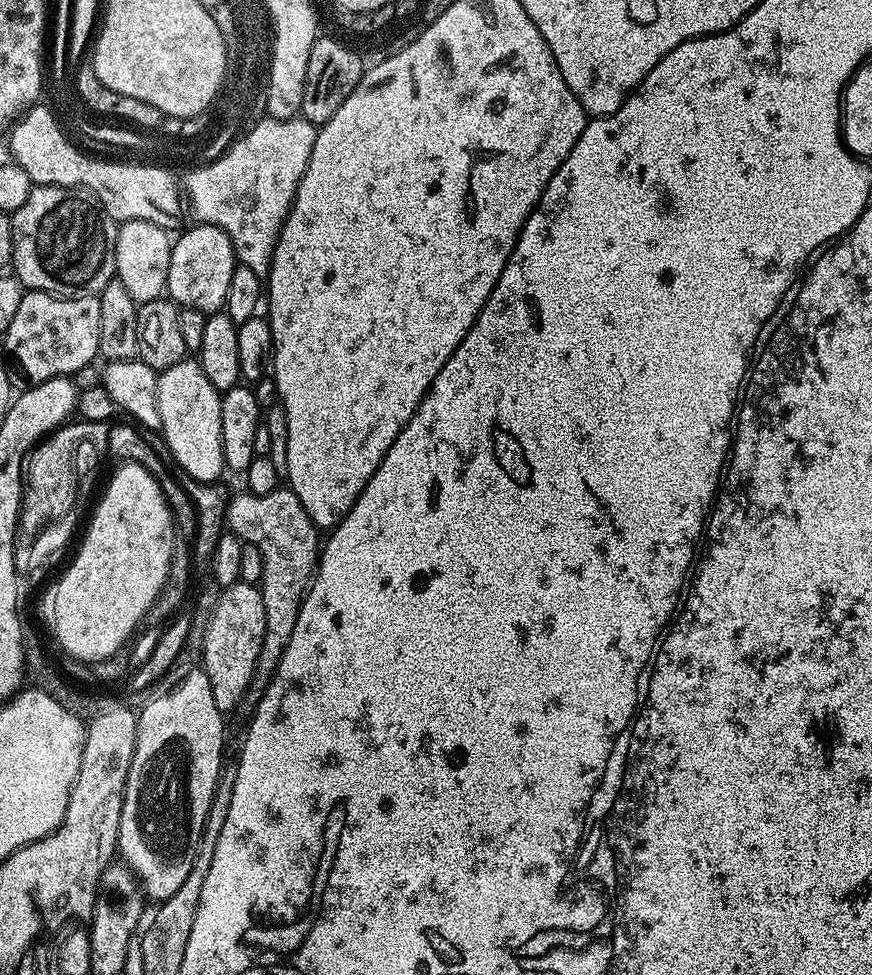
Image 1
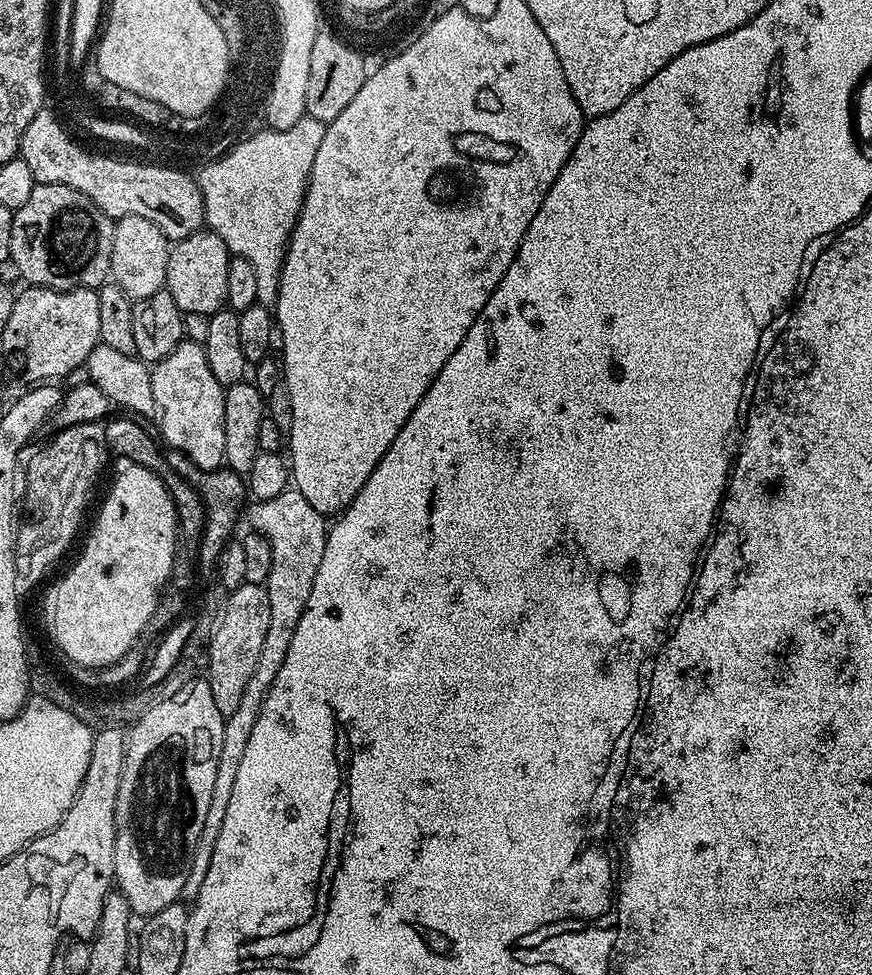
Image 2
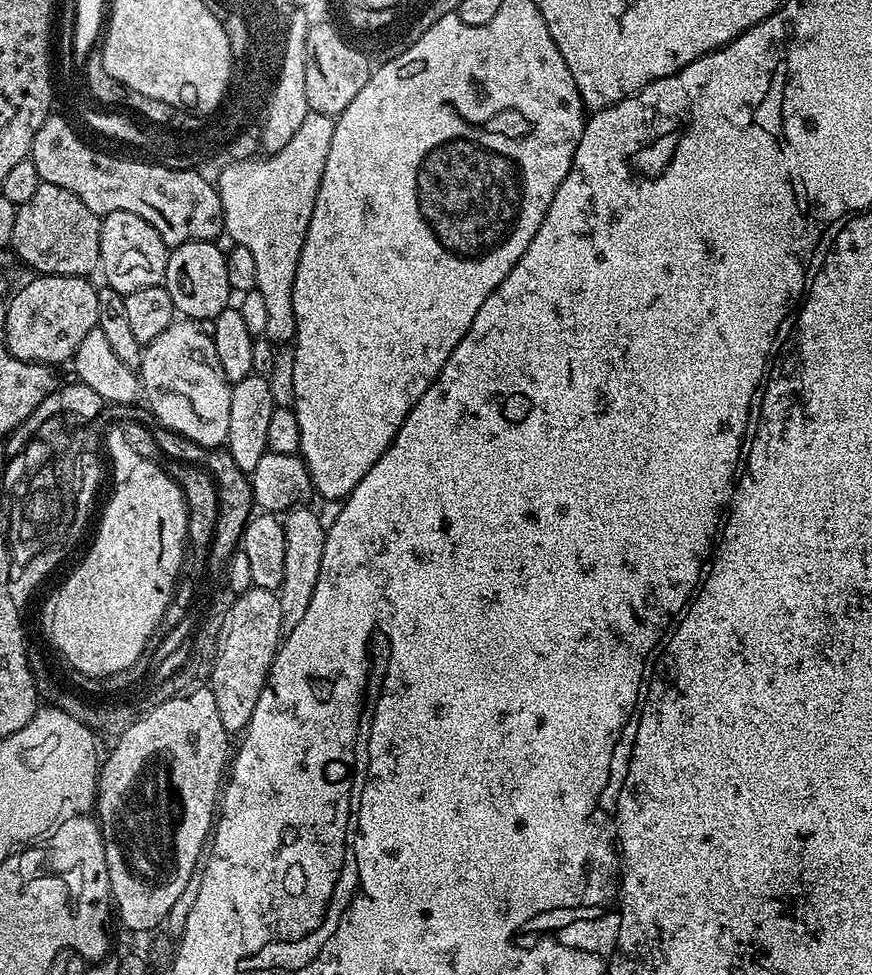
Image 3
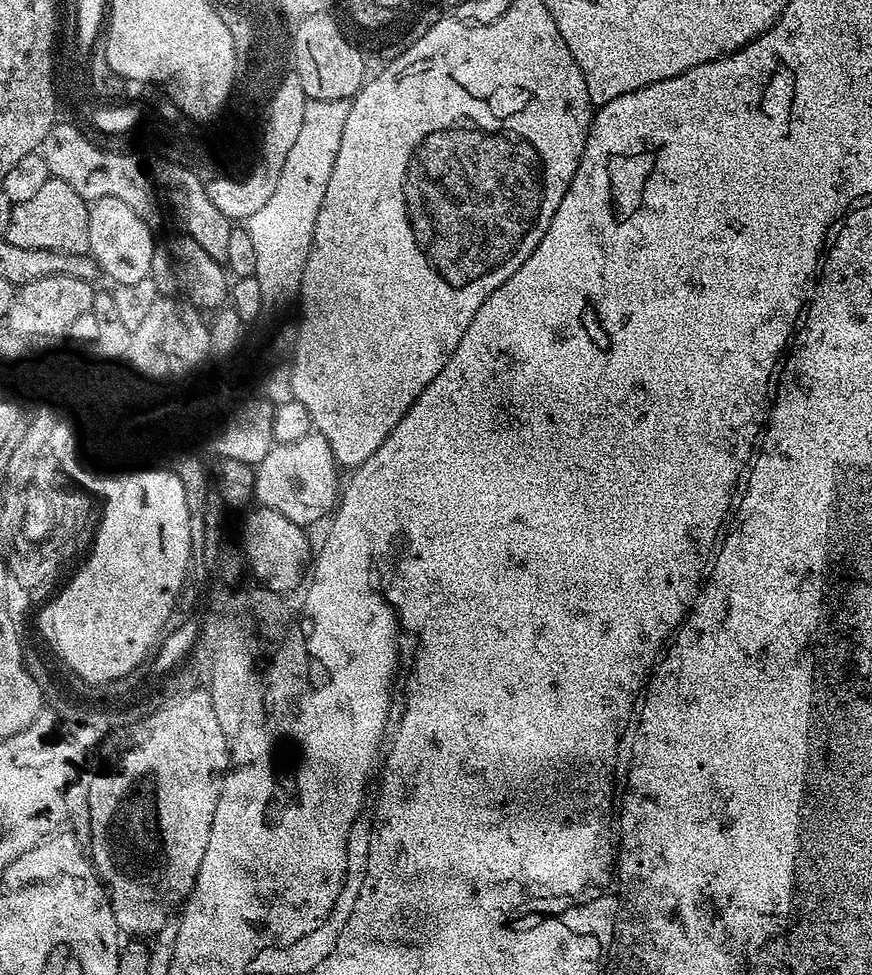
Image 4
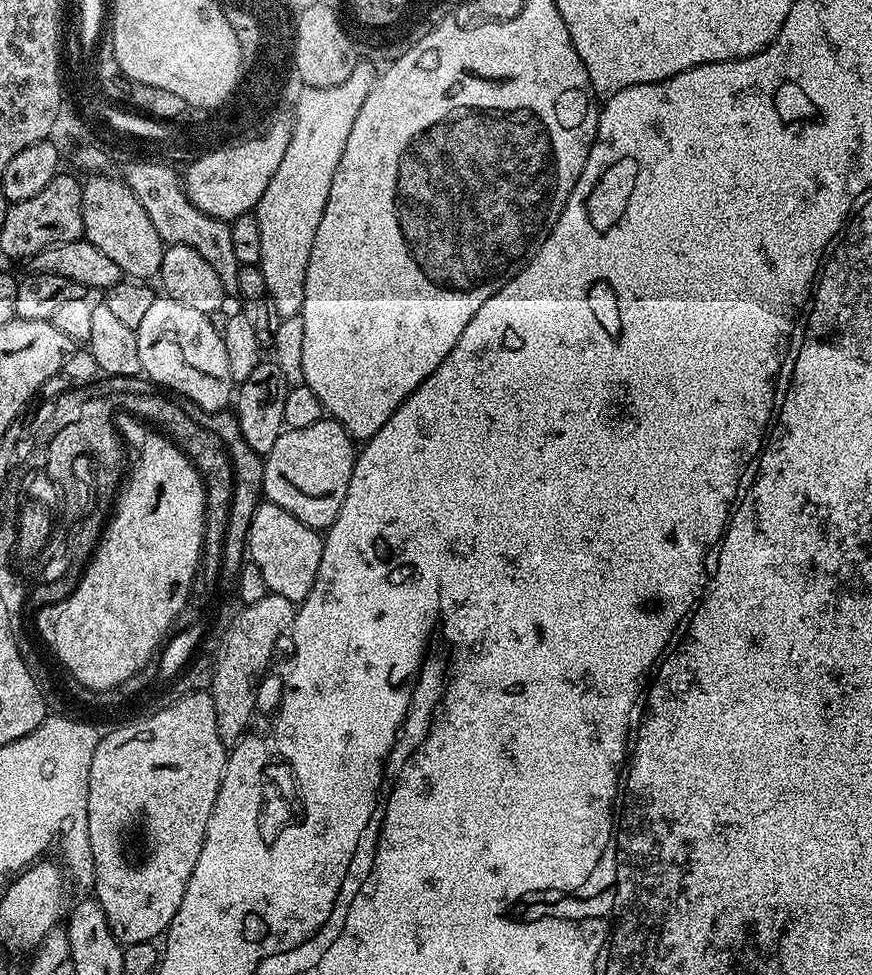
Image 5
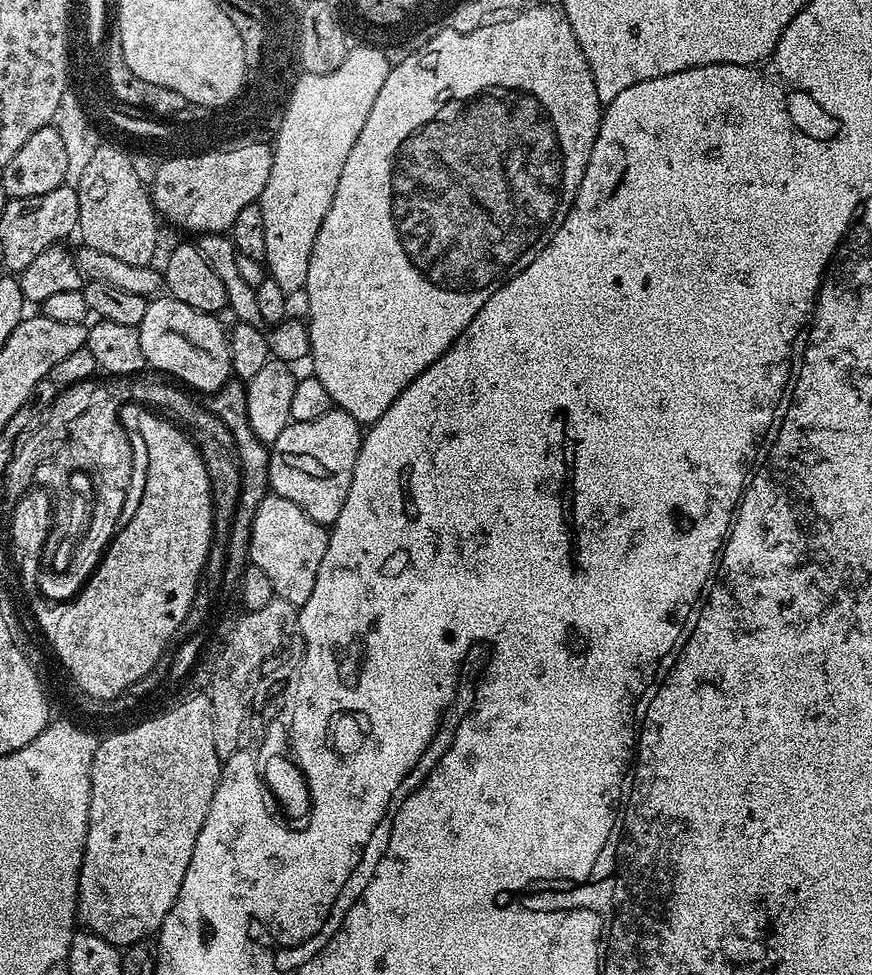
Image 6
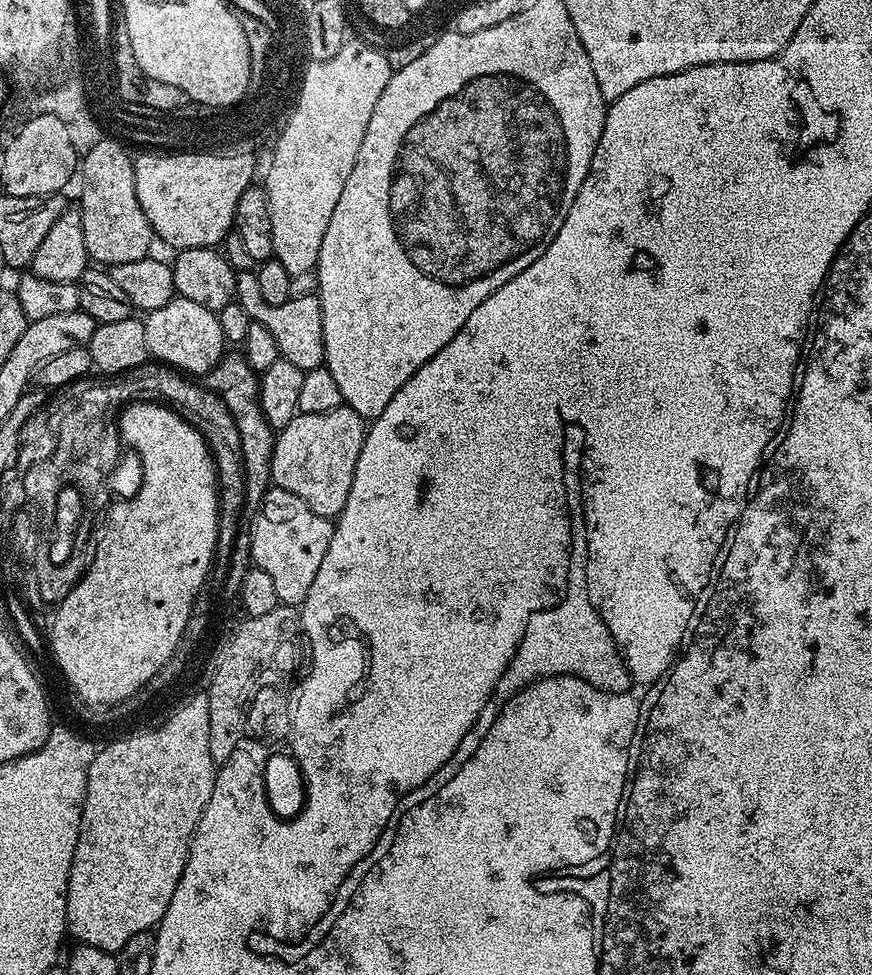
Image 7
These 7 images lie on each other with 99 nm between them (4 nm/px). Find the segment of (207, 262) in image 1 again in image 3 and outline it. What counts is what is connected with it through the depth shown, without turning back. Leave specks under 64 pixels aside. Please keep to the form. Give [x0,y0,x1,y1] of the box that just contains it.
[163,240,229,321]

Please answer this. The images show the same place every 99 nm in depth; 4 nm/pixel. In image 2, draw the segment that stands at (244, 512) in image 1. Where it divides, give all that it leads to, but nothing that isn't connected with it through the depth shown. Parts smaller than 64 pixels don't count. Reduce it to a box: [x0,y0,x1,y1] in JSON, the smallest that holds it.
[180,490,329,902]

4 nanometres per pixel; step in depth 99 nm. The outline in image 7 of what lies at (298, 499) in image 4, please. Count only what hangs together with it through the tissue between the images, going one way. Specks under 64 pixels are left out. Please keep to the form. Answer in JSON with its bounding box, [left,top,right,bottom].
[270,406,366,518]

